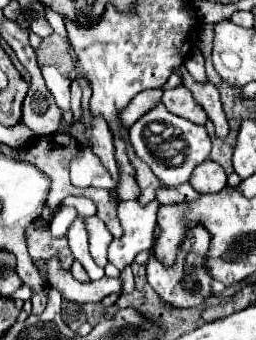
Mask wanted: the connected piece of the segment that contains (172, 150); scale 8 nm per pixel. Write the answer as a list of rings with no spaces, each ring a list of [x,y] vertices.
[[[162,103],[152,111],[148,111],[130,127],[130,141],[134,145],[136,155],[144,163],[148,163],[150,169],[158,175],[158,179],[166,181],[166,185],[186,183],[194,167],[206,161],[210,155],[210,137],[206,129],[202,125],[196,125],[182,117],[172,115],[170,111],[166,111]]]

